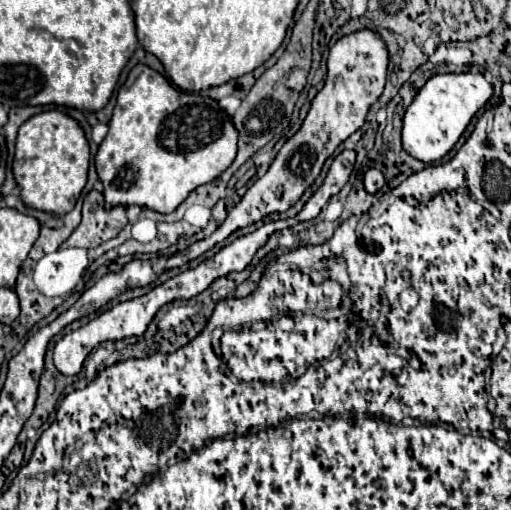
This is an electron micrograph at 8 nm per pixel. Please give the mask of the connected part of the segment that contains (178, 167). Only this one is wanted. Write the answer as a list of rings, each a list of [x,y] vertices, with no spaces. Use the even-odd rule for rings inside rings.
[[[135,65],[127,83],[119,89],[109,133],[95,155],[95,167],[105,185],[103,195],[107,205],[139,205],[159,213],[173,213],[193,189],[215,181],[235,157],[237,127],[233,127],[233,119],[219,107],[219,101],[201,93],[181,91],[159,71],[147,65]]]

